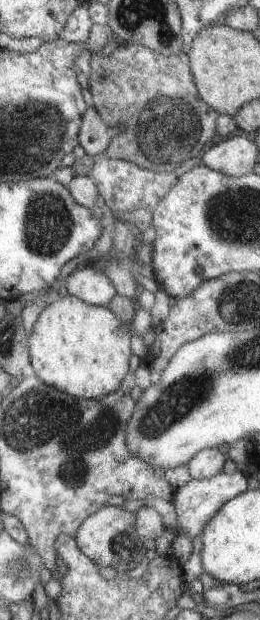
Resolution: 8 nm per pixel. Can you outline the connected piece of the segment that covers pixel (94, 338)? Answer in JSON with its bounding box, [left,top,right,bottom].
[28,296,133,399]

